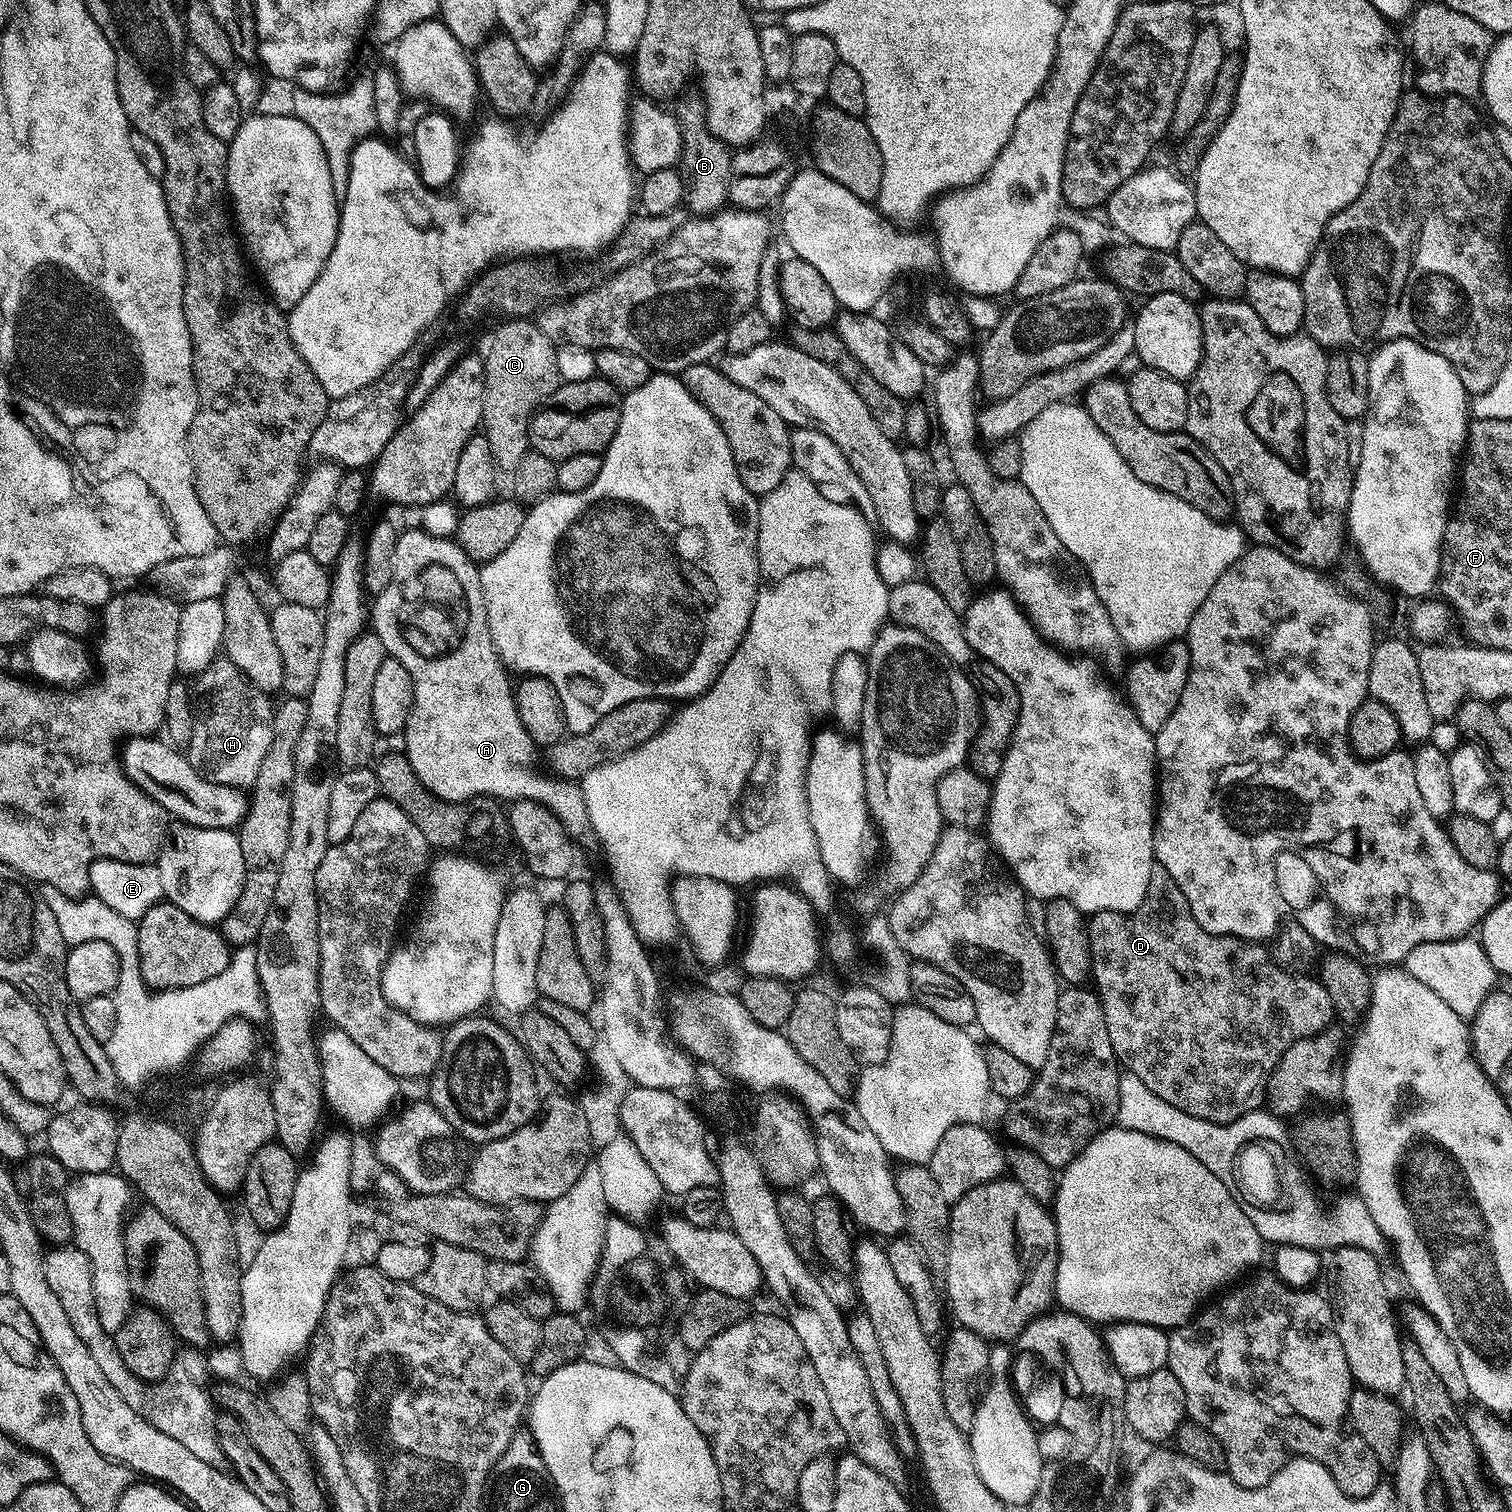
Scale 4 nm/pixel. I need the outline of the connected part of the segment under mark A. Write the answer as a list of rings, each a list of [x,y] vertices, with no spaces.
[[[404,530],[397,538],[392,570],[389,585],[375,593],[370,628],[382,638],[389,657],[410,670],[414,704],[402,733],[402,751],[414,774],[422,786],[450,802],[471,802],[477,796],[494,796],[504,802],[533,799],[537,795],[536,776],[527,760],[536,748],[518,718],[513,681],[508,681],[509,673],[492,641],[476,561],[456,545],[455,539]]]

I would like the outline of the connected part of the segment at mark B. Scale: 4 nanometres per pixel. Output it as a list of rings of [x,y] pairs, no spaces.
[[[703,119],[680,120],[682,144],[678,171],[684,187],[683,207],[689,208],[693,217],[714,216],[725,207],[728,199],[728,182],[730,180],[730,166],[732,165],[733,149],[721,142],[708,129]]]

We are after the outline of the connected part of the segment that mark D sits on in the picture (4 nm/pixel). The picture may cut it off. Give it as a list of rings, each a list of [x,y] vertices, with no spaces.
[[[1153,863],[1150,870],[1150,886],[1146,890],[1146,898],[1142,906],[1133,912],[1115,912],[1102,910],[1091,913],[1088,925],[1088,941],[1092,951],[1092,980],[1096,984],[1095,995],[1104,1011],[1106,1030],[1110,1034],[1110,1046],[1114,1050],[1117,1061],[1129,1073],[1141,1081],[1145,1088],[1152,1090],[1160,1104],[1170,1102],[1170,1106],[1182,1110],[1186,1114],[1194,1114],[1194,1118],[1202,1118],[1206,1122],[1215,1124],[1229,1124],[1242,1118],[1250,1111],[1248,1099],[1256,1092],[1256,1076],[1263,1077],[1264,1056],[1278,1058],[1287,1048],[1294,1046],[1299,1040],[1311,1040],[1320,1035],[1325,1028],[1333,1023],[1334,1013],[1332,1003],[1319,979],[1308,974],[1293,974],[1286,968],[1280,967],[1272,959],[1272,953],[1263,943],[1255,940],[1243,940],[1237,936],[1219,936],[1210,934],[1210,930],[1202,930],[1198,922],[1192,917],[1190,902],[1178,890],[1178,882],[1166,874],[1161,864]]]

